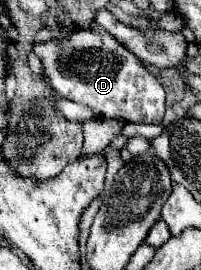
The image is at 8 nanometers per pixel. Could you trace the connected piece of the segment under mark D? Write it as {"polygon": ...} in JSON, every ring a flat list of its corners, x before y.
{"polygon":[[84,29,72,33,70,37,62,37,62,41,40,41,34,45,34,53,42,61,42,71,54,85,54,91,60,97,92,107,96,113,104,117,122,117,132,123,160,123,164,117,164,89,160,81,146,69,146,65,134,57,116,37,110,33,96,33,92,29]]}

